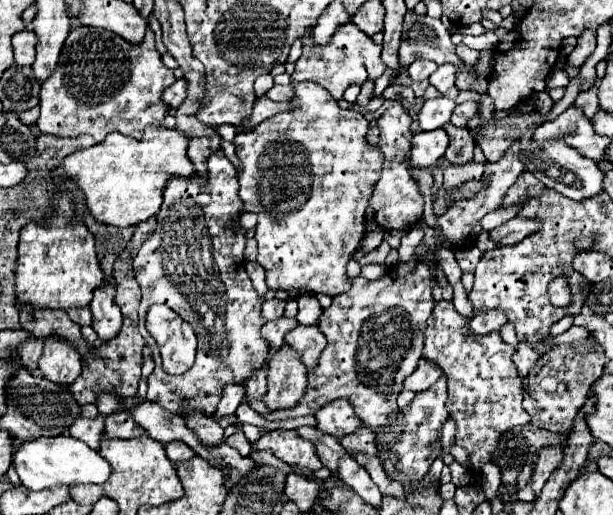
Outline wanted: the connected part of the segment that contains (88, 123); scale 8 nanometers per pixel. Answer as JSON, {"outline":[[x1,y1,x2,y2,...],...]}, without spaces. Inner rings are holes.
{"outline":[[75,27,65,39,53,75,41,87,41,115,37,127,41,133,57,137,87,133,95,141,103,141,109,133,119,131,141,139,145,127,163,125,169,105,163,103,161,95,173,81,173,69,163,65,149,27,145,39,137,45,127,43,107,29]]}

